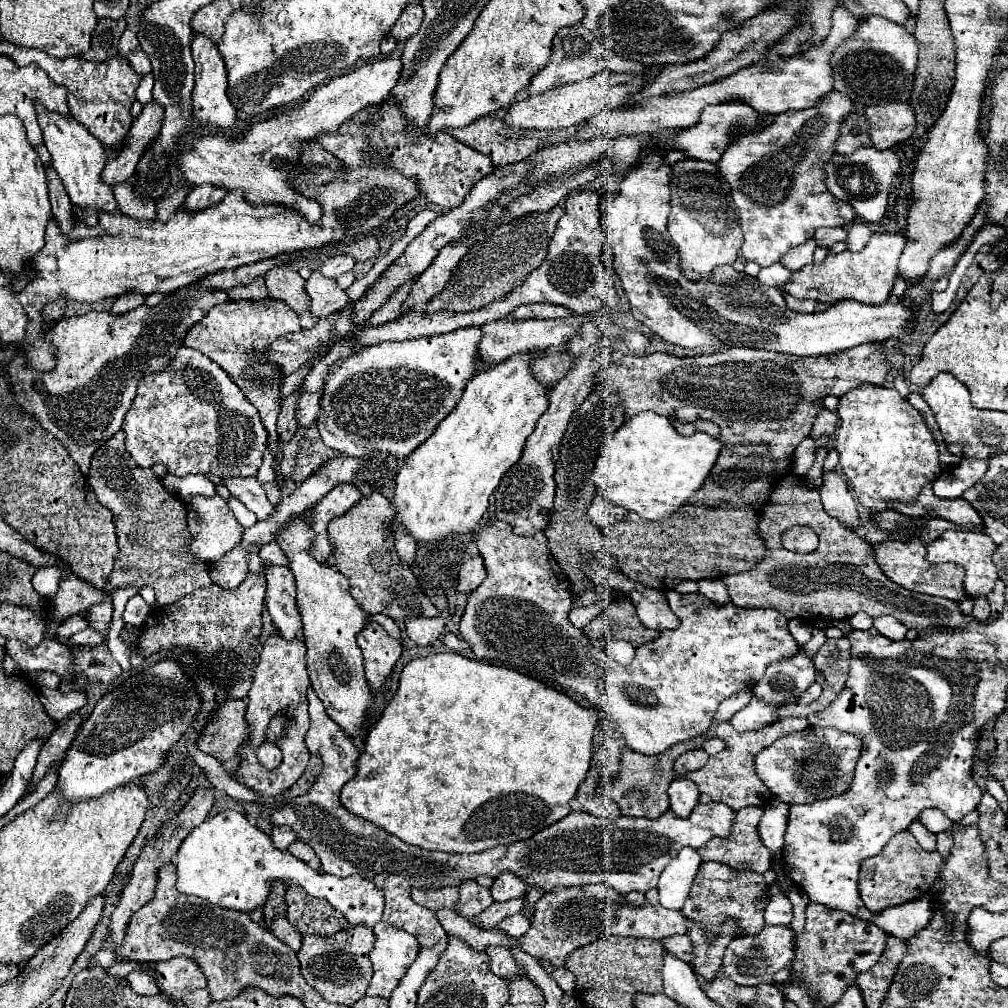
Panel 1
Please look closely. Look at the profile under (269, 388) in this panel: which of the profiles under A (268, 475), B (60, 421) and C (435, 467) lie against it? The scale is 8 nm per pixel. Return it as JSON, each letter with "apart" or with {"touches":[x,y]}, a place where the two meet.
{"A":{"touches":[272,457]},"B":{"touches":[202,318]},"C":"apart"}

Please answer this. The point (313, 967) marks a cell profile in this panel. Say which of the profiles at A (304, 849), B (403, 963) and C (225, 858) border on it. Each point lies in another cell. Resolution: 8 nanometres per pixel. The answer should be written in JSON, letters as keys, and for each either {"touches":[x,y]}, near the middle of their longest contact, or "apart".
{"A":"apart","B":{"touches":[371,961]},"C":{"touches":[362,924]}}

